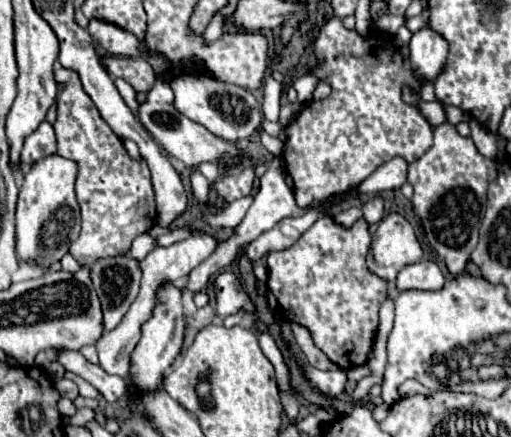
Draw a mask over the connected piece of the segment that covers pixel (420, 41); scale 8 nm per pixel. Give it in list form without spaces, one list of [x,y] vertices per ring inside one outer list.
[[[430,25],[418,29],[410,39],[410,59],[416,67],[416,73],[422,75],[424,81],[436,79],[442,71],[442,65],[446,63],[448,49],[448,41]]]

